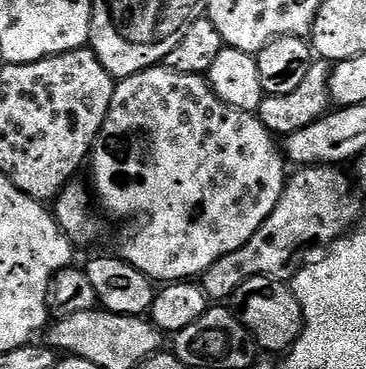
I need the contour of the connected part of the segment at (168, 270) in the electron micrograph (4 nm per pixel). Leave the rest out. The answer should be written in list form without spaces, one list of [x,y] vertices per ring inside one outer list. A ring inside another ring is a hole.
[[[155,66],[131,76],[121,77],[114,85],[112,106],[104,118],[104,126],[94,143],[94,151],[88,157],[88,172],[90,168],[90,176],[94,179],[92,192],[97,203],[99,200],[103,210],[111,212],[116,219],[131,220],[130,229],[122,240],[121,259],[136,266],[136,270],[140,270],[155,282],[190,282],[201,277],[202,273],[212,266],[212,262],[224,258],[224,254],[232,254],[232,250],[240,250],[240,246],[244,246],[248,238],[252,238],[252,234],[260,230],[268,214],[276,210],[276,202],[280,202],[280,194],[286,189],[288,164],[279,145],[277,148],[274,143],[276,143],[275,137],[259,122],[255,113],[245,112],[224,103],[214,93],[214,87],[210,85],[205,75],[184,74],[165,66]]]

